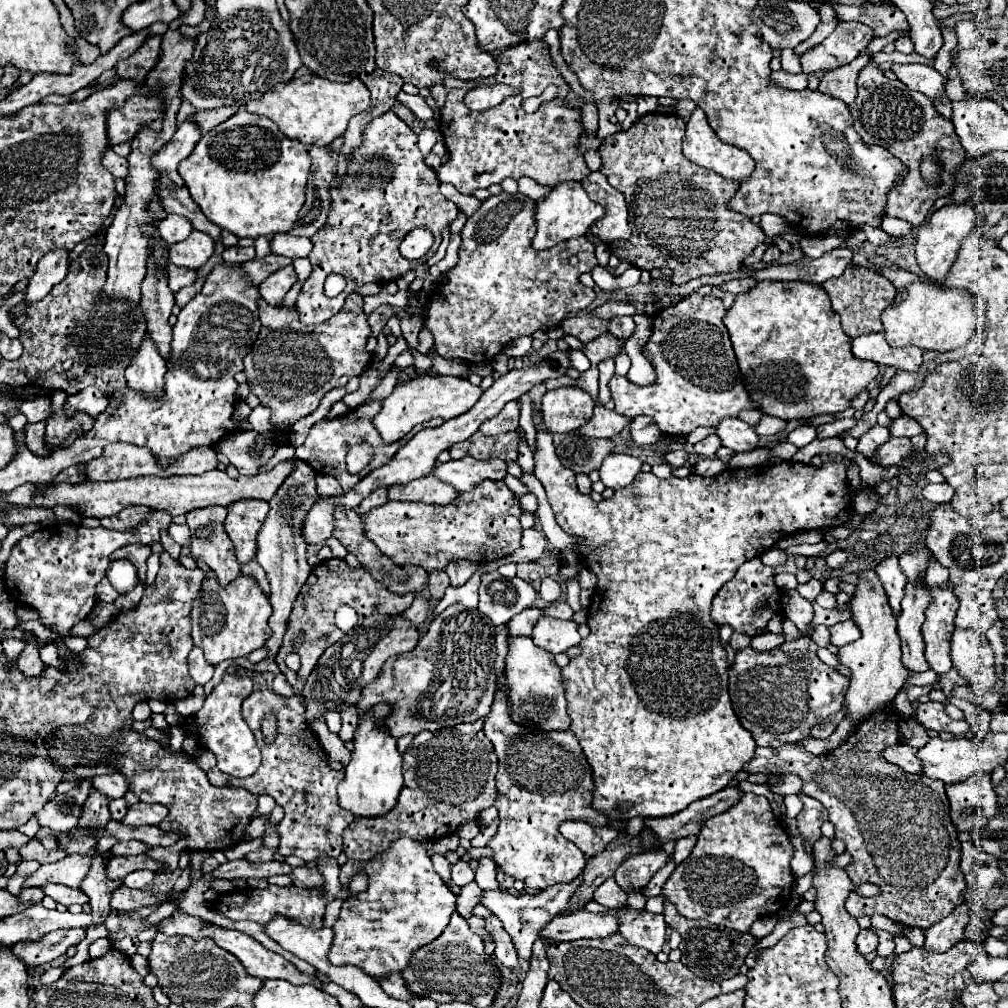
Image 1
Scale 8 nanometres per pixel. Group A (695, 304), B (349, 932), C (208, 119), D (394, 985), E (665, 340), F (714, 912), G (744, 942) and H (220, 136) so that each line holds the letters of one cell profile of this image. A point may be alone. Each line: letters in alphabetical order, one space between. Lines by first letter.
A E
B
C
D
F
G
H

